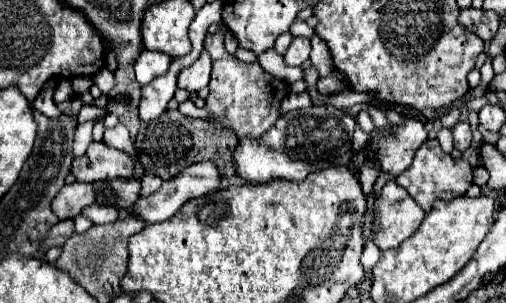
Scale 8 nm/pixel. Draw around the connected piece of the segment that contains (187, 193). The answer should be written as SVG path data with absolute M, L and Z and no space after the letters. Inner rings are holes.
M202 160L198 164L192 164L192 166L184 168L178 176L166 180L156 194L152 194L148 198L140 198L138 204L136 204L136 212L146 222L152 222L152 224L154 222L162 222L162 220L168 220L170 216L174 216L182 208L184 202L188 202L192 198L206 196L206 194L210 194L214 190L220 190L222 186L224 186L224 176L218 172L216 164L210 162L210 160Z

